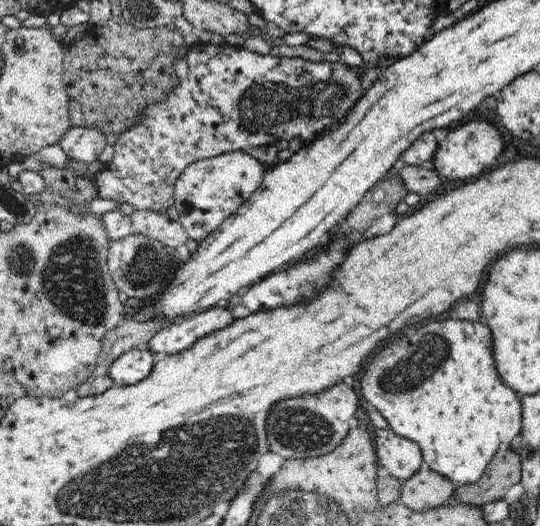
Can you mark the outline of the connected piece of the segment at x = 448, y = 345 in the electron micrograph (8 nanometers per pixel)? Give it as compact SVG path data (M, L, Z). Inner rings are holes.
M457 319L433 321L427 325L433 327L417 327L415 331L401 333L393 343L387 343L373 353L363 367L357 392L381 413L397 435L407 437L421 447L423 463L427 463L425 468L445 475L457 486L465 486L475 483L483 475L501 443L509 446L511 439L519 435L521 405L517 395L497 379L491 359L491 333L485 325Z

